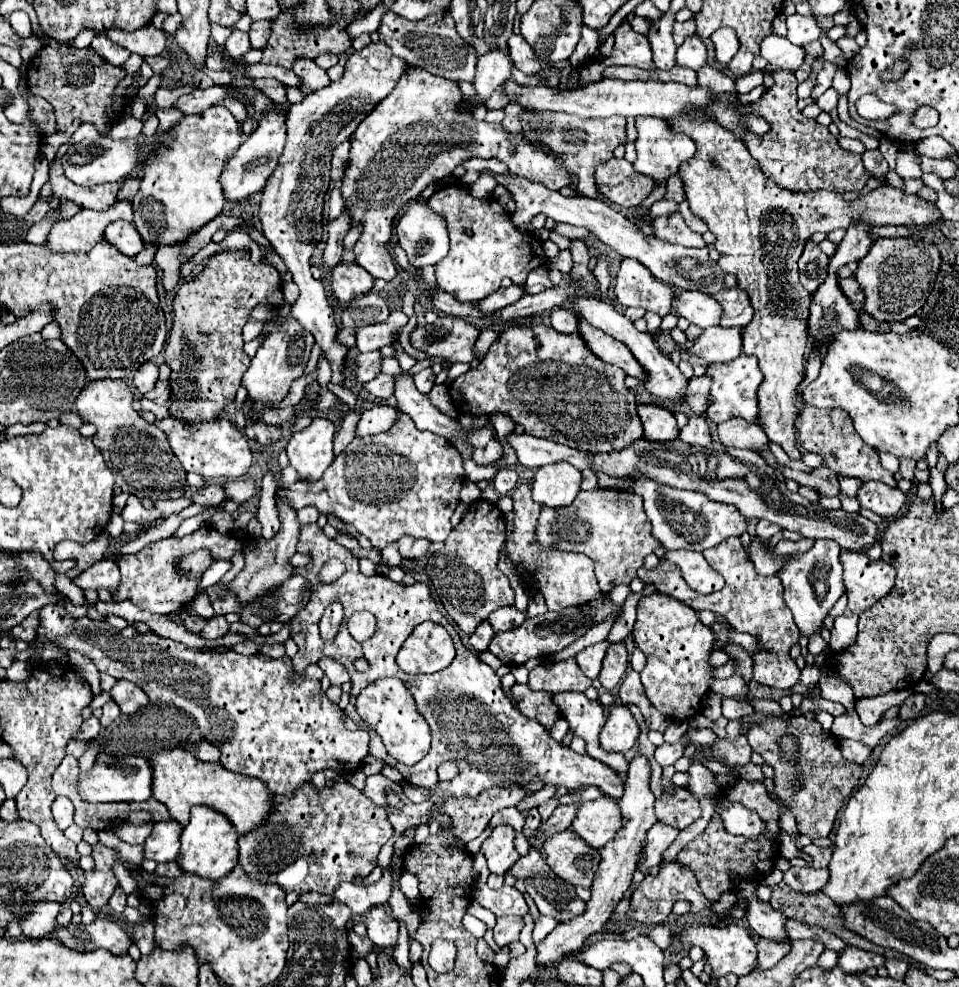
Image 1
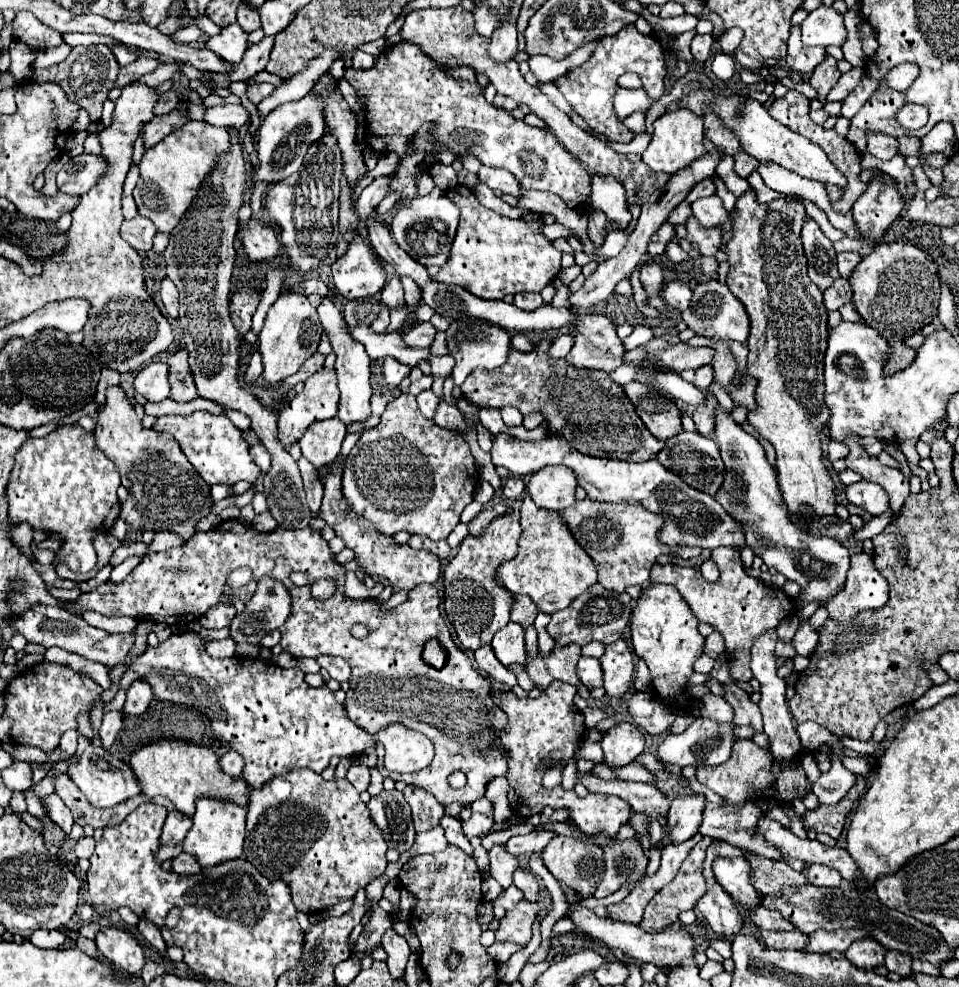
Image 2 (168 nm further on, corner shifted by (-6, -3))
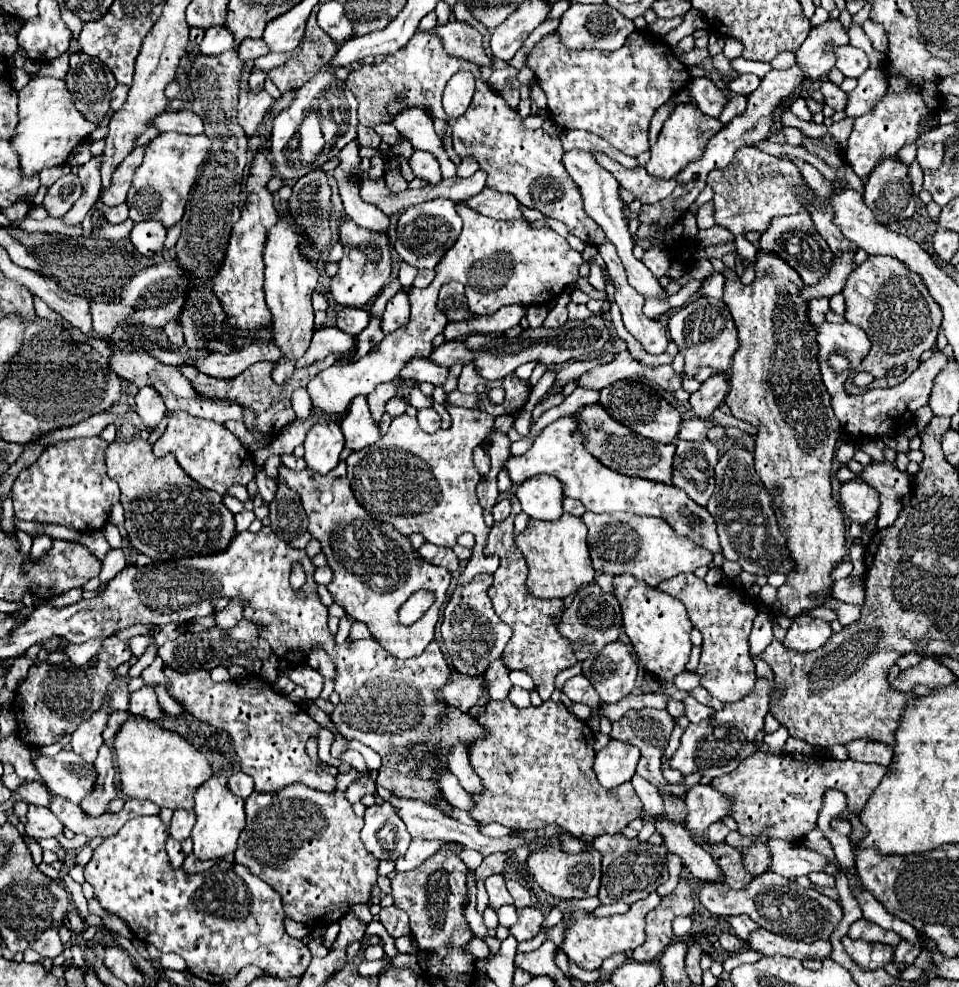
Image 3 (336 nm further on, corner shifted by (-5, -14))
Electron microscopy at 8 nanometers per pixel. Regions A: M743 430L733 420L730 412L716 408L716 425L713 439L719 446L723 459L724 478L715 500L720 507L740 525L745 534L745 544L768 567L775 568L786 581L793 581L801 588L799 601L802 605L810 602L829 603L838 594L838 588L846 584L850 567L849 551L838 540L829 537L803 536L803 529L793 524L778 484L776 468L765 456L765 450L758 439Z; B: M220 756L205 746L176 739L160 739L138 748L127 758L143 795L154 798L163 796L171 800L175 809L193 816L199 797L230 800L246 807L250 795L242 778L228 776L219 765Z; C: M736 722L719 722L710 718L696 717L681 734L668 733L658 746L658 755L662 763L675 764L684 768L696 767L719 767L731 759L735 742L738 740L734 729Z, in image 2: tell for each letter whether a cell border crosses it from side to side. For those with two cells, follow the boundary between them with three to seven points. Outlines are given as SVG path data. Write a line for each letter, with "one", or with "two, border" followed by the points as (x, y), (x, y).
A: one
B: one
C: one

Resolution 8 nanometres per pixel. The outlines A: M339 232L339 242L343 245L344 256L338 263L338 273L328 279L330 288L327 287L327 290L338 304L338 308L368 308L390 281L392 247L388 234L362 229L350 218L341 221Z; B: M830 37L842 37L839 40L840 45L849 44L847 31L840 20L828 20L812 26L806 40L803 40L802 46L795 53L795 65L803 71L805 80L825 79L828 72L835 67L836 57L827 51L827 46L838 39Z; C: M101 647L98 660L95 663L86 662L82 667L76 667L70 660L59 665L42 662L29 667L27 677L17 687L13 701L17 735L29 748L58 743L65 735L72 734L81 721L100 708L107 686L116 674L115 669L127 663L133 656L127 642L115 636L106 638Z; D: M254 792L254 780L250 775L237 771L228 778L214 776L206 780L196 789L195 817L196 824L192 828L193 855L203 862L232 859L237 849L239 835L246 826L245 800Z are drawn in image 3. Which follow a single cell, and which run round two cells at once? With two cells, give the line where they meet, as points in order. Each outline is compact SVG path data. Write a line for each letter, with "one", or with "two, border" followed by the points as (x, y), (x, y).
A: one
B: one
C: one
D: two, border (227, 778), (226, 786), (239, 798), (245, 799)

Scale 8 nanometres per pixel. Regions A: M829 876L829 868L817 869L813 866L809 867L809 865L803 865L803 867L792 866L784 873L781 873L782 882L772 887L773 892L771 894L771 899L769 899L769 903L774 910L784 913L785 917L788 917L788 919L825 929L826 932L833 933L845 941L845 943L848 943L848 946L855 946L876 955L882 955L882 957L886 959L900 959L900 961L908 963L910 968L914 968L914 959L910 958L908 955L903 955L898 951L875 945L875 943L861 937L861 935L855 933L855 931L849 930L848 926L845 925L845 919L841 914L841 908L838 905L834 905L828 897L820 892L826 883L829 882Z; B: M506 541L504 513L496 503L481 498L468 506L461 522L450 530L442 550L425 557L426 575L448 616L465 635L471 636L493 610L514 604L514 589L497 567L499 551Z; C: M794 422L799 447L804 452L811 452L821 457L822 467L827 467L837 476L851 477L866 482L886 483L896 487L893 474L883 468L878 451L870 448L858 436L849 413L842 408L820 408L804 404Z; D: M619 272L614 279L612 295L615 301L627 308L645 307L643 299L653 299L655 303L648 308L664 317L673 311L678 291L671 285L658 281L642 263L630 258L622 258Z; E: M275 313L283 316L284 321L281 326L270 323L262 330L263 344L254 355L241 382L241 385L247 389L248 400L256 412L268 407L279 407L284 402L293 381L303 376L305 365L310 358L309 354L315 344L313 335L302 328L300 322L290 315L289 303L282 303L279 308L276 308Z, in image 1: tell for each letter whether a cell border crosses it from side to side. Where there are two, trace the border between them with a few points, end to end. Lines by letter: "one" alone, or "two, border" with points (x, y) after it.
A: two, border (782, 882), (798, 892), (819, 892)
B: one
C: one
D: one
E: one

